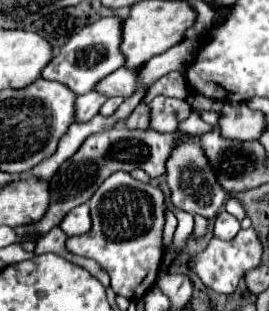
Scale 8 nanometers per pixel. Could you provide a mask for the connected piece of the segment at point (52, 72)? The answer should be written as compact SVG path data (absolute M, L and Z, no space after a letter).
M105 16L79 30L65 46L61 46L41 76L45 80L55 80L69 86L77 96L91 92L97 82L101 82L101 78L125 64L125 54L121 52L121 22L123 18L119 16Z

